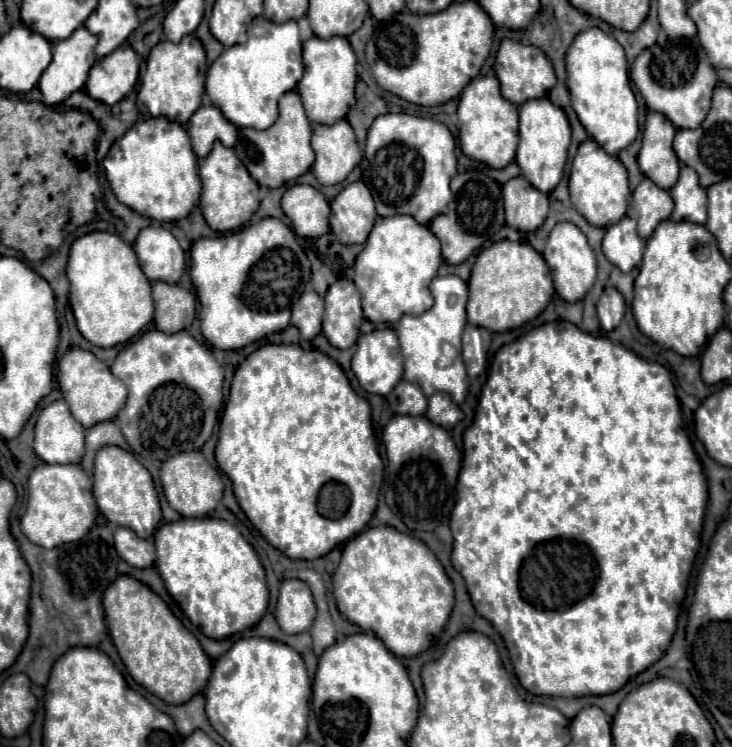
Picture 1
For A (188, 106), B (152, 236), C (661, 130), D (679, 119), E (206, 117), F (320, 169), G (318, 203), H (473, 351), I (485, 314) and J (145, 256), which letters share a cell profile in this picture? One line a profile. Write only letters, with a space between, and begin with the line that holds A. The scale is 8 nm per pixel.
A
B J
C
D
E
F
G
H
I

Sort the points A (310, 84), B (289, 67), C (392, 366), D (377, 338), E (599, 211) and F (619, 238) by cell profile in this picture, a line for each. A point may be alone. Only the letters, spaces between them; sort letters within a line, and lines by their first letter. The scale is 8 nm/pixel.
A
B
C D
E
F

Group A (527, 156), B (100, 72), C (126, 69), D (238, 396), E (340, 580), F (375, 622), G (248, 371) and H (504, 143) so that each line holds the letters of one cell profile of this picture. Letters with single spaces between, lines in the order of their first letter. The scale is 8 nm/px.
A
B C
D G
E F
H

